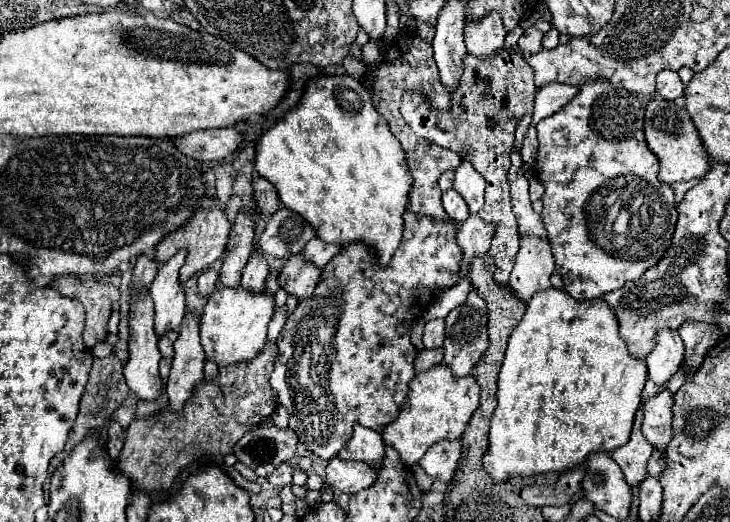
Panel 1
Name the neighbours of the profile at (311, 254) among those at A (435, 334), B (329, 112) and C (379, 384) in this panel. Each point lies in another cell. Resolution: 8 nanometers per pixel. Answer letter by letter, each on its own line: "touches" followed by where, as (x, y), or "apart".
A: apart
B: touches (328, 242)
C: touches (331, 259)

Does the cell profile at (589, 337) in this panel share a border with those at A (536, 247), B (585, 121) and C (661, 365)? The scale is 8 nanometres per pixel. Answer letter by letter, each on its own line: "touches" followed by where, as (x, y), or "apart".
A: touches (537, 292)
B: touches (578, 299)
C: touches (646, 369)

